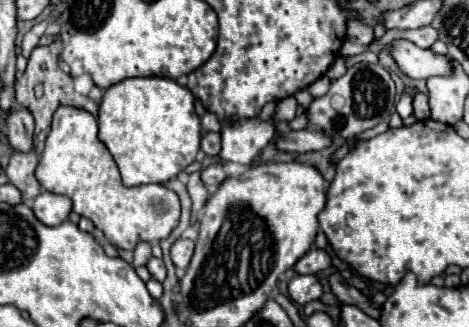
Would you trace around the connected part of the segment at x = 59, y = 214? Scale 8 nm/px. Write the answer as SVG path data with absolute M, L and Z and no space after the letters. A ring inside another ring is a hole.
M41 192L35 202L33 202L33 212L39 222L45 226L59 226L61 222L67 220L71 212L71 200L67 196L51 194L51 192Z

